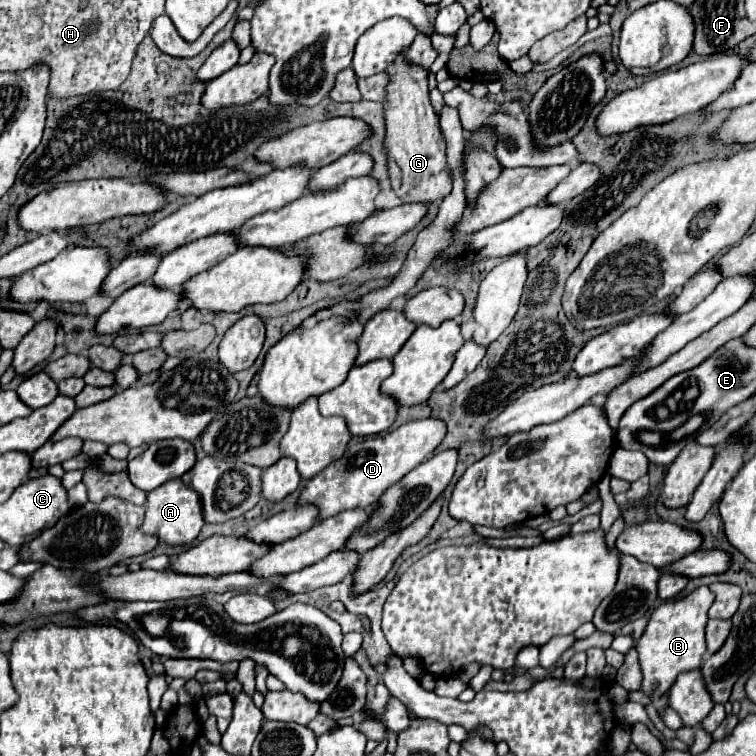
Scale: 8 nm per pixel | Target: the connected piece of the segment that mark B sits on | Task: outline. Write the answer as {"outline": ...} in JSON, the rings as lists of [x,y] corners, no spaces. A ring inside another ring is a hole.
{"outline":[[[698,587],[690,595],[678,601],[666,601],[650,615],[648,627],[644,635],[638,639],[636,649],[640,657],[640,667],[644,673],[640,691],[648,695],[652,701],[658,701],[668,689],[674,685],[676,677],[686,671],[700,669],[706,657],[706,641],[704,641],[704,627],[706,627],[706,613],[714,601],[714,593],[708,587]]]}

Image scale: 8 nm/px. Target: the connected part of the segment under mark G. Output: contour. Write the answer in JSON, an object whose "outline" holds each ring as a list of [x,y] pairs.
{"outline":[[[398,53],[392,63],[394,73],[386,85],[386,137],[384,151],[388,155],[388,177],[394,193],[402,203],[434,203],[452,189],[444,165],[444,139],[440,137],[438,117],[428,97],[428,71],[422,65],[406,61],[406,53]]]}

